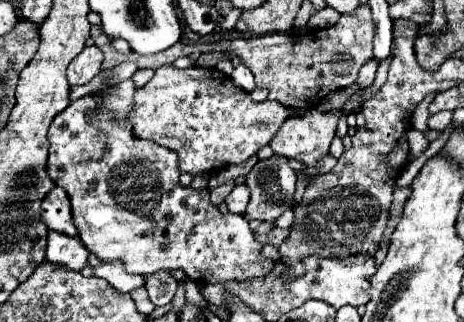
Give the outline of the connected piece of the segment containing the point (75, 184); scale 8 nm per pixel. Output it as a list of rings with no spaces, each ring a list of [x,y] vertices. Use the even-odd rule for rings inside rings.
[[[133,78],[111,86],[107,92],[87,94],[71,102],[59,112],[49,128],[49,162],[47,172],[51,180],[65,188],[73,208],[73,222],[79,230],[81,242],[99,260],[121,260],[127,272],[155,274],[159,270],[179,268],[199,286],[225,284],[229,280],[249,280],[271,272],[273,262],[263,258],[261,244],[255,240],[249,222],[243,214],[221,212],[209,202],[209,190],[193,190],[181,186],[177,152],[163,148],[151,140],[137,138],[131,130],[131,110],[137,86]]]

